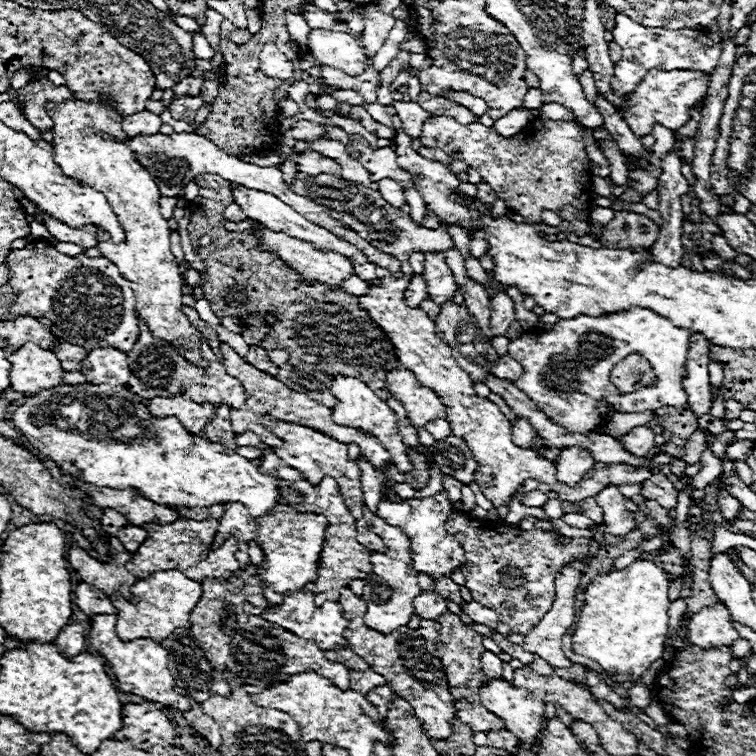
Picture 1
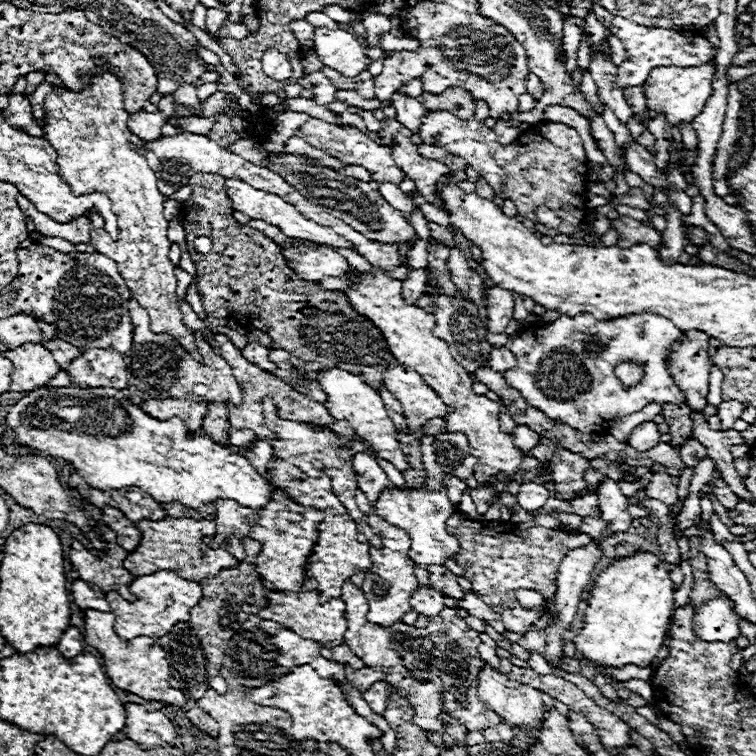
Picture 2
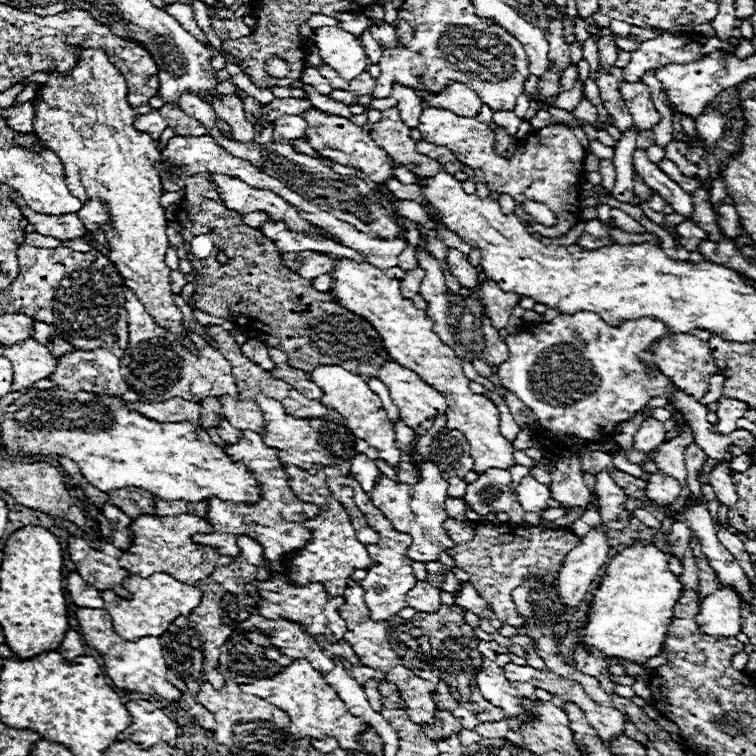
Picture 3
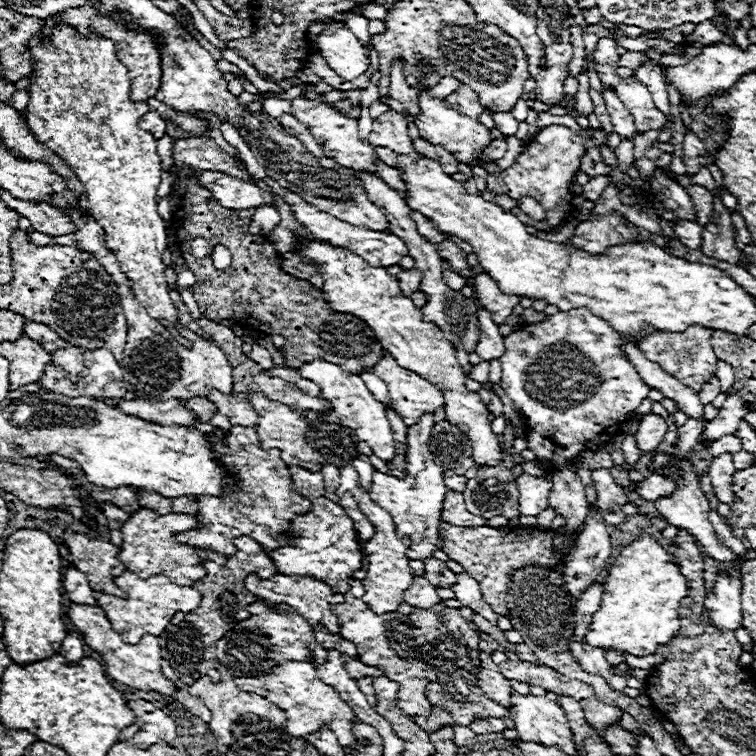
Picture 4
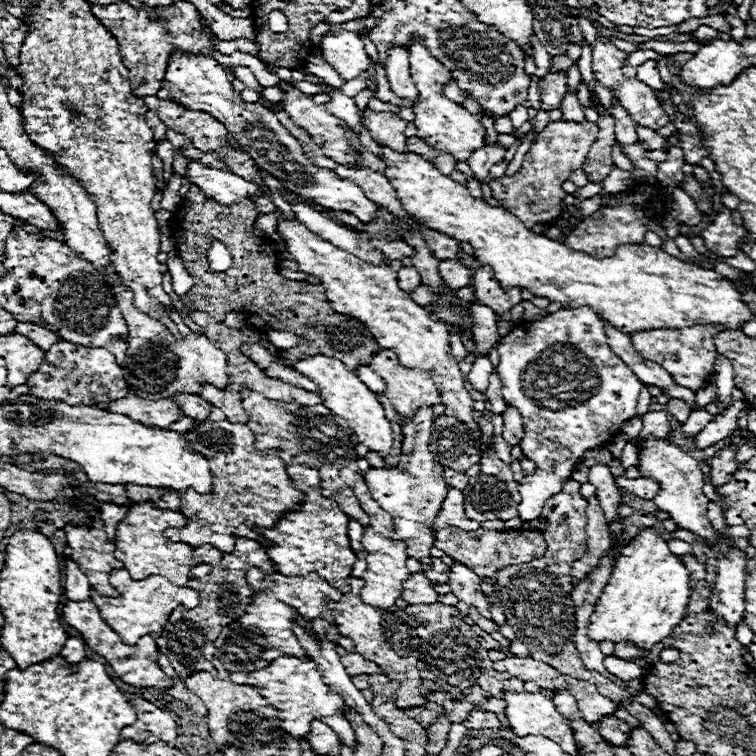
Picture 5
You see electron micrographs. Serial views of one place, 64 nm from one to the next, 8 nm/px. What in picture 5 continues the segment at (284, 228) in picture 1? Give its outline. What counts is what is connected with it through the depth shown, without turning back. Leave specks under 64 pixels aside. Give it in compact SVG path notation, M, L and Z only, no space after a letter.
M200 160L188 162L186 176L194 186L198 186L208 198L214 198L218 204L232 204L240 198L246 198L248 194L262 194L256 184L244 180L242 176L206 166Z

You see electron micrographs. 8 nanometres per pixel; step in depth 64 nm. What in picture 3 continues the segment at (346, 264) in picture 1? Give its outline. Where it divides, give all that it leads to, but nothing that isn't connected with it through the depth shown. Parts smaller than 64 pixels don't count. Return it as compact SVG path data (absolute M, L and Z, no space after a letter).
M286 252L282 254L284 266L292 268L296 274L304 276L306 280L314 280L320 274L328 274L332 268L332 260L328 256L316 252Z

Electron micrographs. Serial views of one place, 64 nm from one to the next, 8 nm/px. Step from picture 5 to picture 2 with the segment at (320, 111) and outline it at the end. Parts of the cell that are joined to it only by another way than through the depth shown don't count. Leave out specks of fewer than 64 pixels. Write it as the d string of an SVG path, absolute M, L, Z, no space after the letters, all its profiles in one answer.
M310 118L300 130L298 136L302 140L306 140L308 144L312 144L314 148L320 148L322 152L338 158L342 164L356 164L356 166L364 166L370 172L370 178L374 182L394 182L400 184L404 172L394 164L394 158L390 154L390 150L386 146L378 146L372 138L368 138L366 134L362 134L358 128L348 126L348 124L328 124L324 120L318 118Z

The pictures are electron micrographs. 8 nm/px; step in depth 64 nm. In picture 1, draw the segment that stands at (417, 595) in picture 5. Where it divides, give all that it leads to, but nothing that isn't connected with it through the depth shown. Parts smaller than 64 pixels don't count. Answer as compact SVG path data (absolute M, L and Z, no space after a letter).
M422 592L420 596L416 596L416 600L412 600L412 604L416 608L416 614L426 620L436 620L436 616L448 610L446 600L436 592Z

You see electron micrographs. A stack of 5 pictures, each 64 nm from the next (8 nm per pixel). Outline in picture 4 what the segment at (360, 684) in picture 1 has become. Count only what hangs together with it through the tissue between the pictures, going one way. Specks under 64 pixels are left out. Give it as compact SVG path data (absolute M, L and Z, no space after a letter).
M346 654L344 656L344 666L346 666L346 672L352 676L352 678L362 678L362 676L382 676L380 670L374 670L374 666L368 666L368 664L362 664L358 658L350 658Z

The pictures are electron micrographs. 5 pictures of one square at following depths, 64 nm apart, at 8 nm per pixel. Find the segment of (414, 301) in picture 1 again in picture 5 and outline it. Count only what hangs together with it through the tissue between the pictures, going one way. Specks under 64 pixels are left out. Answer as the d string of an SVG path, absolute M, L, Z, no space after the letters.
M402 266L398 270L398 284L404 292L412 292L414 288L420 286L420 274L416 272L414 266Z

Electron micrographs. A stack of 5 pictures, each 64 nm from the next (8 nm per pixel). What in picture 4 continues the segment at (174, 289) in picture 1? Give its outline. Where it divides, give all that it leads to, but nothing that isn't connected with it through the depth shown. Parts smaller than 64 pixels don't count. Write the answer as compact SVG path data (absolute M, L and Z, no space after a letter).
M56 24L48 36L48 44L42 44L38 36L40 34L32 36L28 42L28 50L36 66L28 76L30 84L26 90L30 92L30 100L26 106L26 126L40 144L58 154L72 168L76 178L82 180L86 188L82 210L88 210L90 216L104 228L108 250L116 254L120 270L128 280L132 280L129 287L136 299L154 320L162 322L174 336L178 336L178 310L168 296L164 264L160 258L166 250L166 228L156 210L156 188L162 174L160 158L156 154L156 138L138 126L140 116L149 112L150 108L146 102L130 100L128 70L118 62L112 40L98 34L82 38L76 28L68 24Z

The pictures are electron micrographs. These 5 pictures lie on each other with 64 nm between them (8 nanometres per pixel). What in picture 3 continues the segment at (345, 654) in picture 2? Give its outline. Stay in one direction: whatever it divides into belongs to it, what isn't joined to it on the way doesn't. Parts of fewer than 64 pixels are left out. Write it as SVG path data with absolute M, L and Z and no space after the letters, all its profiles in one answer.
M318 636L318 638L316 638L316 642L320 644L320 648L322 648L322 650L324 650L328 656L340 656L340 658L348 660L350 664L360 666L360 660L358 660L358 656L356 656L354 648L352 648L352 646L350 646L346 640L338 640L336 644L332 644L332 642L324 640L324 636Z

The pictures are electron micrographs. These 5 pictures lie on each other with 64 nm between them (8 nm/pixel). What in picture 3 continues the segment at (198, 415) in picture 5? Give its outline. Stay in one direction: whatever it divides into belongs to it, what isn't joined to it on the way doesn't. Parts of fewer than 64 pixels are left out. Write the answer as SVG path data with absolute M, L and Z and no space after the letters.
M200 400L200 426L202 428L216 428L216 422L222 418L220 402L218 400Z

